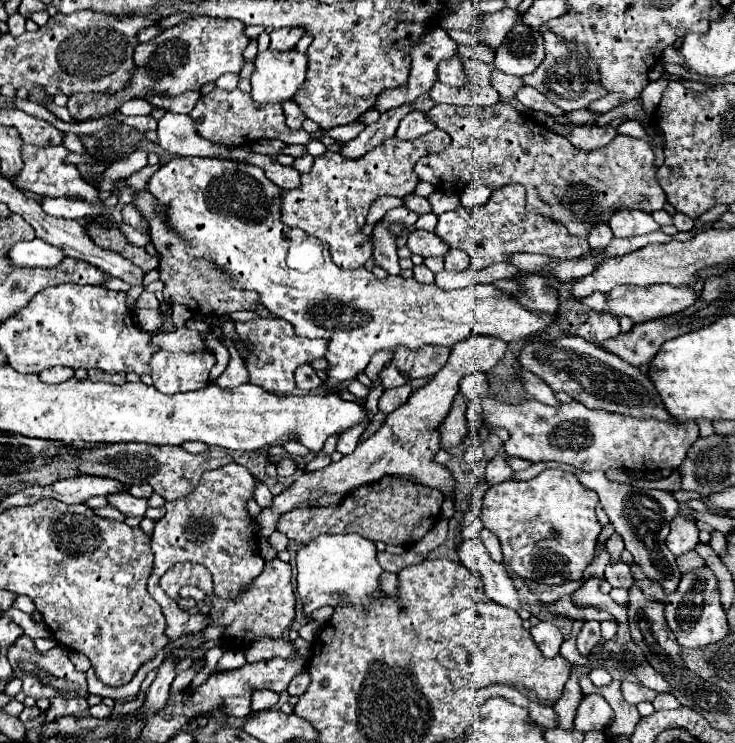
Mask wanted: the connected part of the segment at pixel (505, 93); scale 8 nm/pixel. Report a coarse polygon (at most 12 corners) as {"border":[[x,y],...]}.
{"border":[[492,72],[492,86],[502,100],[516,98],[524,86],[522,78]]}

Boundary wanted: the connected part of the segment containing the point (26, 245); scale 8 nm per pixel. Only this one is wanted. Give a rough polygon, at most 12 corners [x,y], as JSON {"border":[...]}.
{"border":[[40,238],[18,242],[8,256],[14,266],[52,268],[66,258]]}

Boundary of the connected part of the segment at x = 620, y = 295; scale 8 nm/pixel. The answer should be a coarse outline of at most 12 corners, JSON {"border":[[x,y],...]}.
{"border":[[620,286],[606,310],[638,324],[682,312],[688,286]]}

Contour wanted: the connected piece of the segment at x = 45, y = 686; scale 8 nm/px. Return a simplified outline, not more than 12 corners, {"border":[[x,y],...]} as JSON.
{"border":[[28,636],[8,650],[32,698],[88,698],[86,674],[62,646]]}

